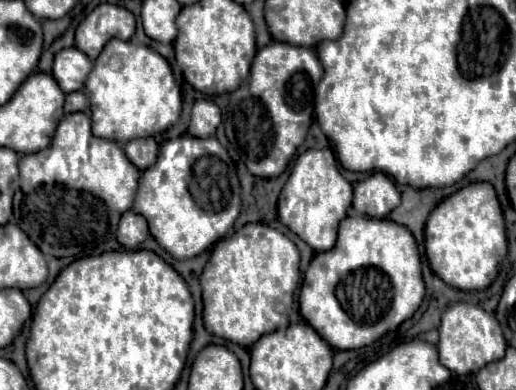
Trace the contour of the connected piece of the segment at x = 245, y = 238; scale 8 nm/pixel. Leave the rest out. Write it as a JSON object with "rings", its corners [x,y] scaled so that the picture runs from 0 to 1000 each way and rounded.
{"rings":[[[475,577],[417,628],[409,664],[393,690],[397,844],[459,885],[490,885],[506,859],[560,833],[568,751],[579,721],[579,638],[572,623],[521,577]]]}

